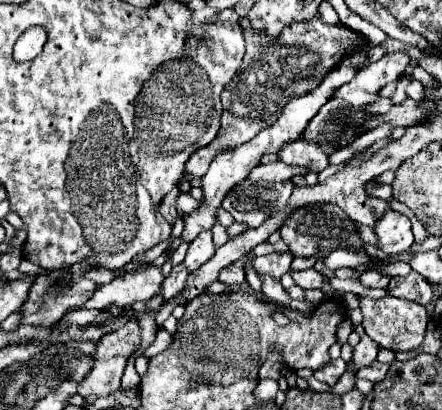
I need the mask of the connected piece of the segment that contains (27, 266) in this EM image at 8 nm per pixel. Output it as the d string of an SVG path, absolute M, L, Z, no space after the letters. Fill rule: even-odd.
M22 258L18 270L23 274L35 275L36 277L46 275L48 273L46 270L41 269L41 267L33 264L32 262L25 258Z

